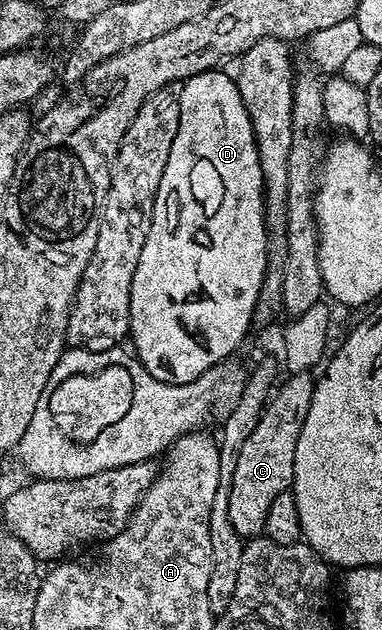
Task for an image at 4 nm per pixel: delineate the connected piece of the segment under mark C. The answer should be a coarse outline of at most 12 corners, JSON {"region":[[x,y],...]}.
{"region":[[315,377],[276,386],[239,451],[231,527],[264,534],[271,503],[293,484],[295,443]]}

